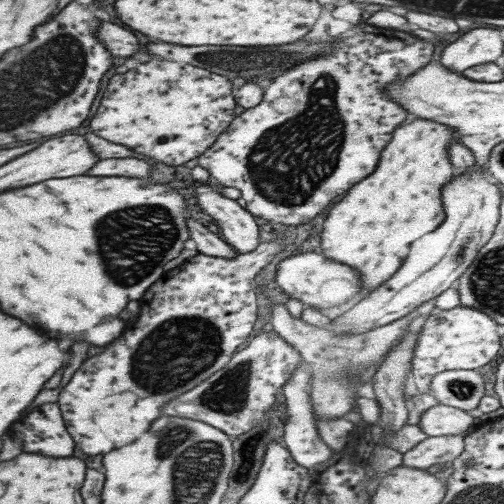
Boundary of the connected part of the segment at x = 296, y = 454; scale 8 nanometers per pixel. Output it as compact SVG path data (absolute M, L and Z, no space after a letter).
M299 368L293 372L293 378L289 378L289 382L283 386L281 394L285 396L285 402L287 402L287 412L289 412L289 418L287 418L287 424L285 424L285 432L283 432L283 444L287 448L287 452L291 454L291 458L307 468L307 470L313 470L317 468L319 464L325 464L331 456L333 456L333 450L323 444L323 440L319 438L319 432L317 432L317 426L315 426L315 418L313 418L313 408L311 408L311 400L307 400L305 396L305 384L309 380L309 374L303 374Z

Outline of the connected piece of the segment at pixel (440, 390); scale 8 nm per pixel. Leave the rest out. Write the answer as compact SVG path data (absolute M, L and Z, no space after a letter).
M479 370L441 372L431 380L429 396L437 398L439 404L475 414L475 408L485 396L485 384Z

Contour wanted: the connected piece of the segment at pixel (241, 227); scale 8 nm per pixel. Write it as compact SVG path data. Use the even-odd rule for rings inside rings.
M197 186L197 202L221 230L225 244L229 244L237 254L249 254L259 246L257 240L261 228L255 224L255 216L235 204L235 200L217 194L211 186Z

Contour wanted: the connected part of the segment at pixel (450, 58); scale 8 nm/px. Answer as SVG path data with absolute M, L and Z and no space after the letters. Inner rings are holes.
M475 28L465 32L453 44L449 44L441 56L439 64L449 72L461 74L463 70L479 64L495 64L503 54L503 42L499 40L499 30Z

